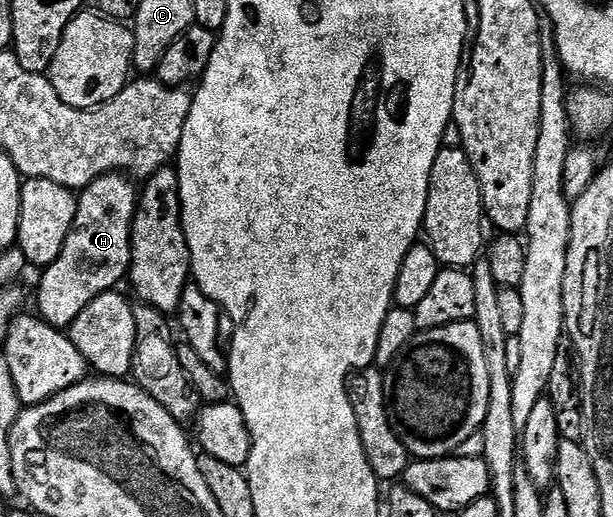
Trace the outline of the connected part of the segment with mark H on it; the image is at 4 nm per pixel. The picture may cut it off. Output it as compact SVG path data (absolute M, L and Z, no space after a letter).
M111 172L92 180L77 195L78 207L74 217L74 229L71 230L68 240L64 240L64 248L60 256L52 265L41 271L42 279L38 282L38 310L43 322L56 329L65 331L96 300L96 296L111 293L118 281L125 279L130 273L130 261L132 260L132 224L134 214L138 211L139 187L134 187L133 177L122 172Z

